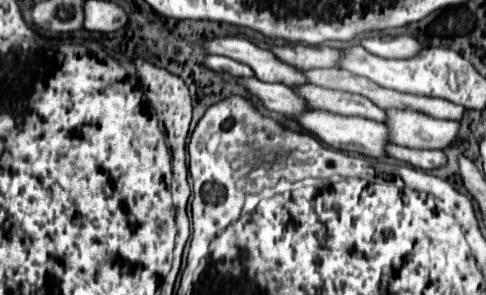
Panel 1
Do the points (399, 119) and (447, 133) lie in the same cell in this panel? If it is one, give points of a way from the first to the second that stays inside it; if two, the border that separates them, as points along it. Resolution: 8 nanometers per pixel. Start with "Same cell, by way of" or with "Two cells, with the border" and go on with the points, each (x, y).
Same cell, by way of (423, 122)

